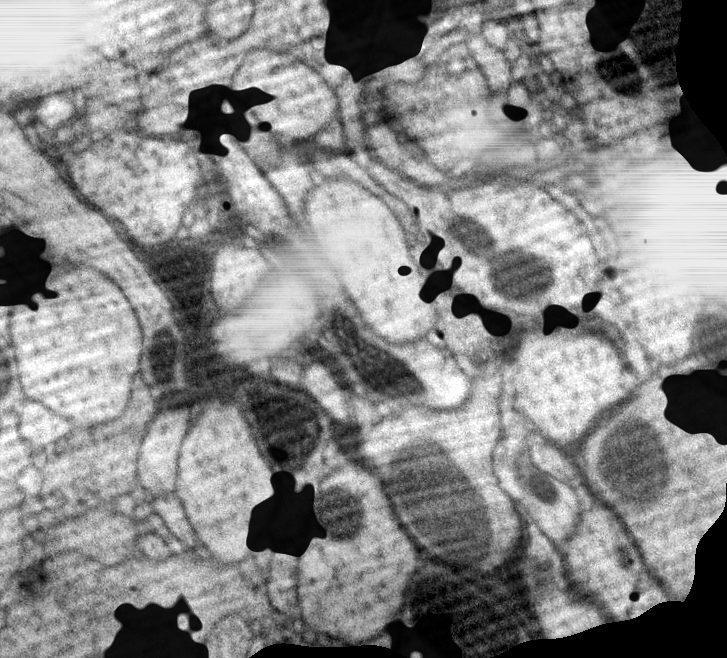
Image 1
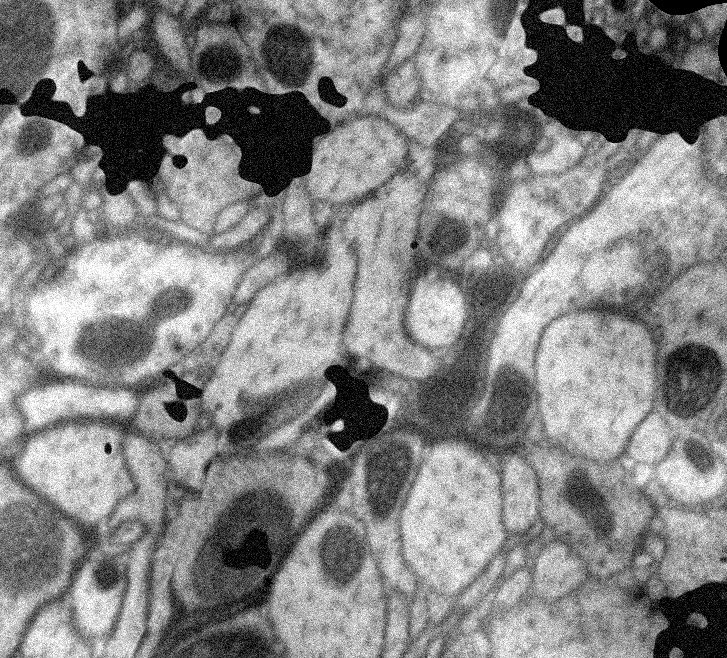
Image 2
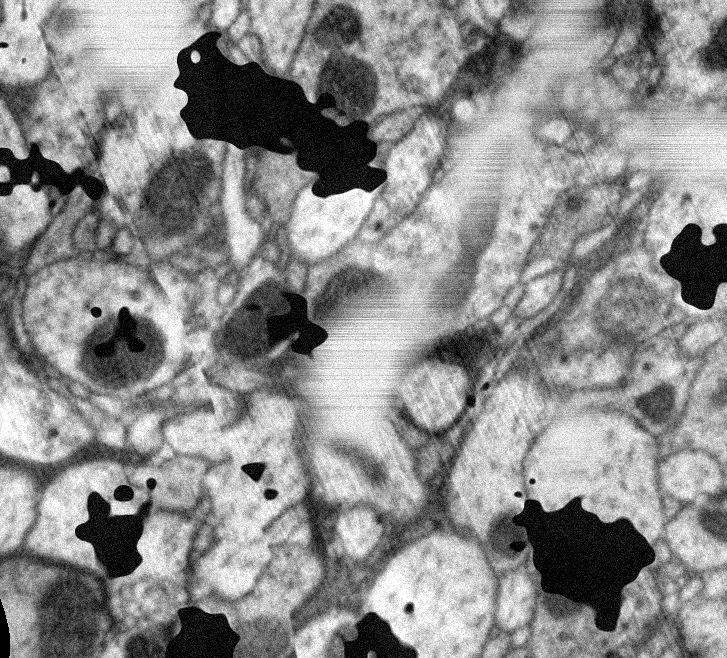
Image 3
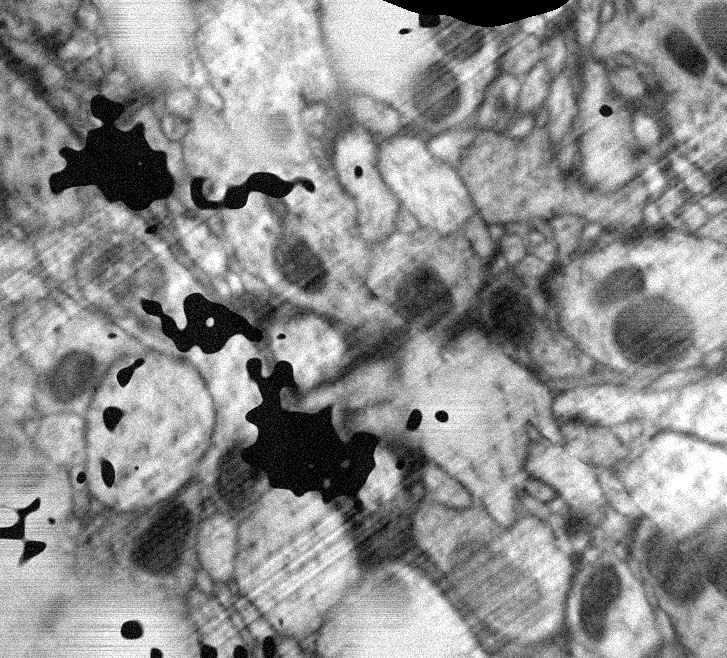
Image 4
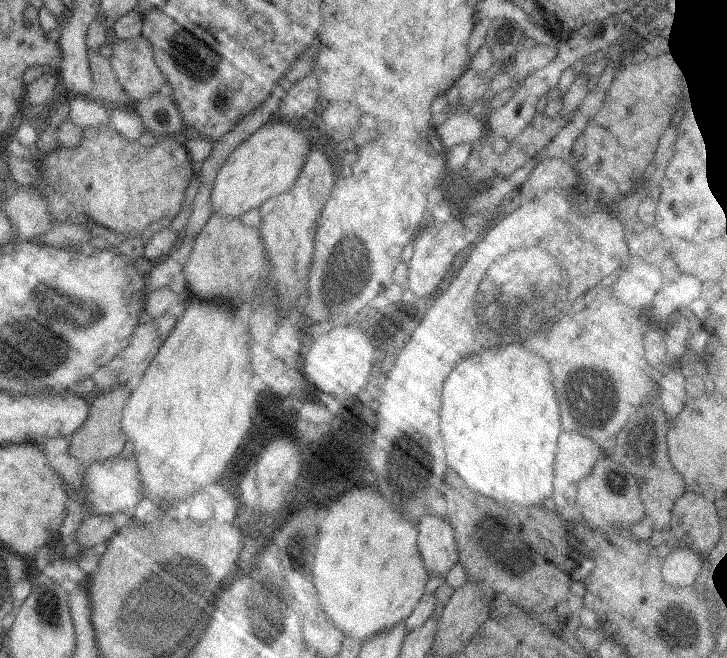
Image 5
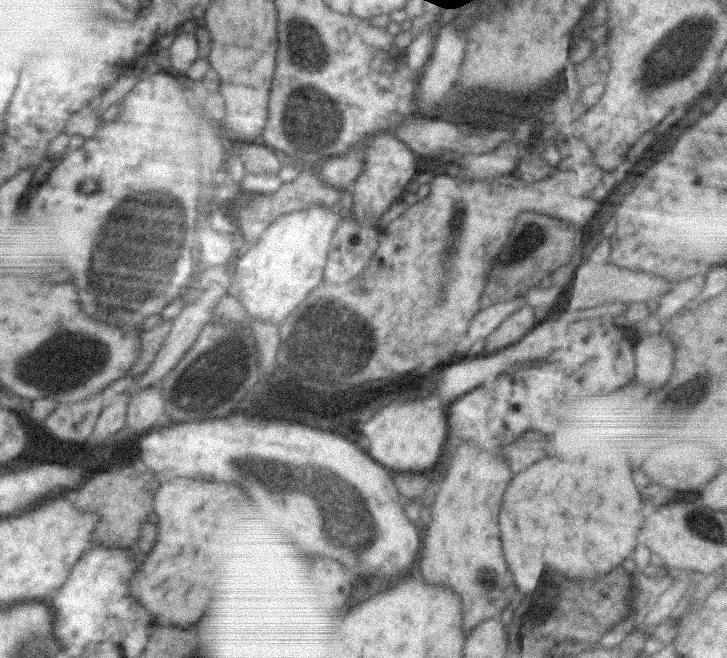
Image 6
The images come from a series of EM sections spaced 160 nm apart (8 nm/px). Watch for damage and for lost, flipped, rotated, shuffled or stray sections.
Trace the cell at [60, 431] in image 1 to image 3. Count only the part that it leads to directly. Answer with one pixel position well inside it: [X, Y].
[684, 475]

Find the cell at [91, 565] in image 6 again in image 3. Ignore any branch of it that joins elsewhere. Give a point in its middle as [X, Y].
[157, 573]

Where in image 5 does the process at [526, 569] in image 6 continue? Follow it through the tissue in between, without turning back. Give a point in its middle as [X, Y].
[501, 419]

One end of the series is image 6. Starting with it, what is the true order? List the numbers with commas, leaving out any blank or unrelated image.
6, 3, 4, 5, 2, 1

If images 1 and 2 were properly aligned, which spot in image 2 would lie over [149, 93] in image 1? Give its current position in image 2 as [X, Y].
[524, 110]

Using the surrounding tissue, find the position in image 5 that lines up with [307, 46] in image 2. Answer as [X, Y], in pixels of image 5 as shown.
[225, 46]

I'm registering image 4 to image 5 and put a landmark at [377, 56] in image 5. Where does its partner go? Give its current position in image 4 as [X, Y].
[272, 61]

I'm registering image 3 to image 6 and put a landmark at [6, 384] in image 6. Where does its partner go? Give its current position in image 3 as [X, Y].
[44, 370]

